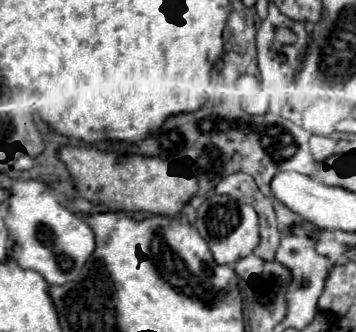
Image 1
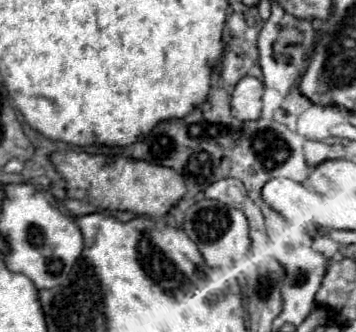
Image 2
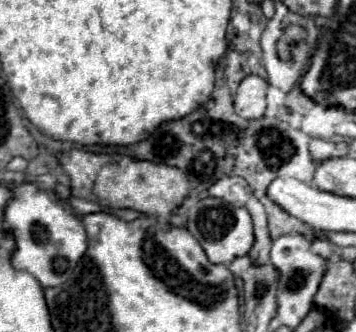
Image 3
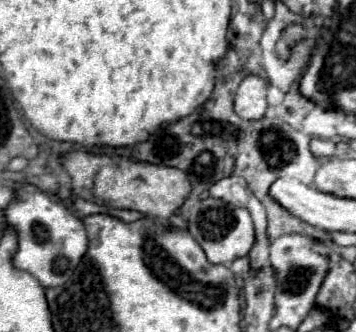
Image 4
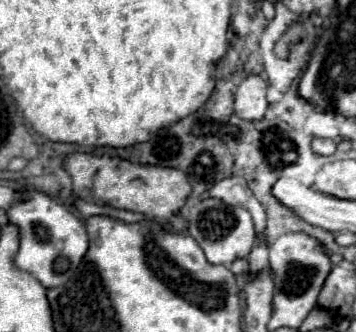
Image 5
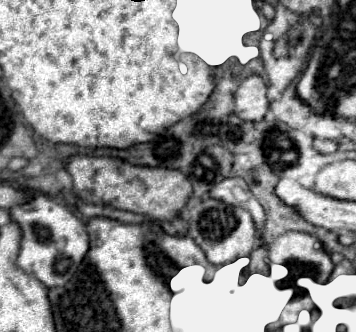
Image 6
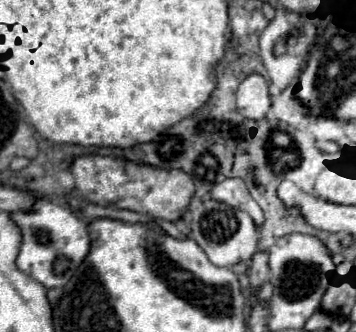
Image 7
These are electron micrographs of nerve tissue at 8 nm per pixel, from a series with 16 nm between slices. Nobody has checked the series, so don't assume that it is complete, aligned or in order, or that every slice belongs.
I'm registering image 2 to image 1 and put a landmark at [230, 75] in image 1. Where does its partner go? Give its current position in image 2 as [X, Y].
[230, 77]

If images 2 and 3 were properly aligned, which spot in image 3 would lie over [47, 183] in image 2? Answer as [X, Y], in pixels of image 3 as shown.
[51, 181]

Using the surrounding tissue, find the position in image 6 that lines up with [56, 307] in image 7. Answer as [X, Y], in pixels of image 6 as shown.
[58, 307]

